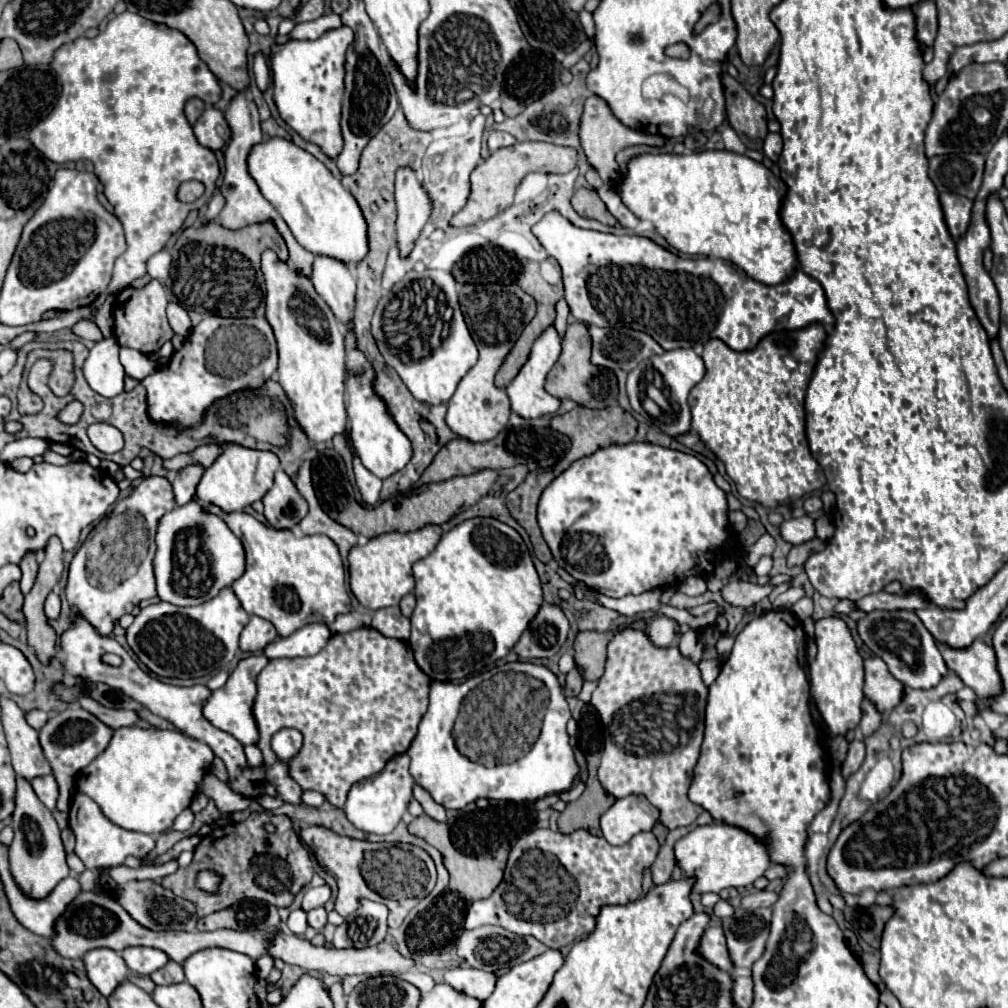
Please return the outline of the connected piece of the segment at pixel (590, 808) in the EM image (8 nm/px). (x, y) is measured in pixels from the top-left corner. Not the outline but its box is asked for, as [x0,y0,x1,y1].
[558,754,614,834]

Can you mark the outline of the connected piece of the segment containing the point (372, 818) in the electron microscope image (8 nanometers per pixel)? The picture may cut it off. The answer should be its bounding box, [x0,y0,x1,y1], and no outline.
[344,754,414,834]

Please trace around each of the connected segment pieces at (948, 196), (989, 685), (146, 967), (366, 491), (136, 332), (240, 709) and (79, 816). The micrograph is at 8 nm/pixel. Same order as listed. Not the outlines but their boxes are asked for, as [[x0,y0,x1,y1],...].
[[940,192,972,240],[938,640,1002,698],[120,946,168,976],[354,456,382,506],[114,280,174,354],[202,654,268,742],[70,794,156,870]]

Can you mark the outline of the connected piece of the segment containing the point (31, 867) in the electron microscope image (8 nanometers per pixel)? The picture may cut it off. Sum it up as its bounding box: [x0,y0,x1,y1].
[10,778,68,898]

